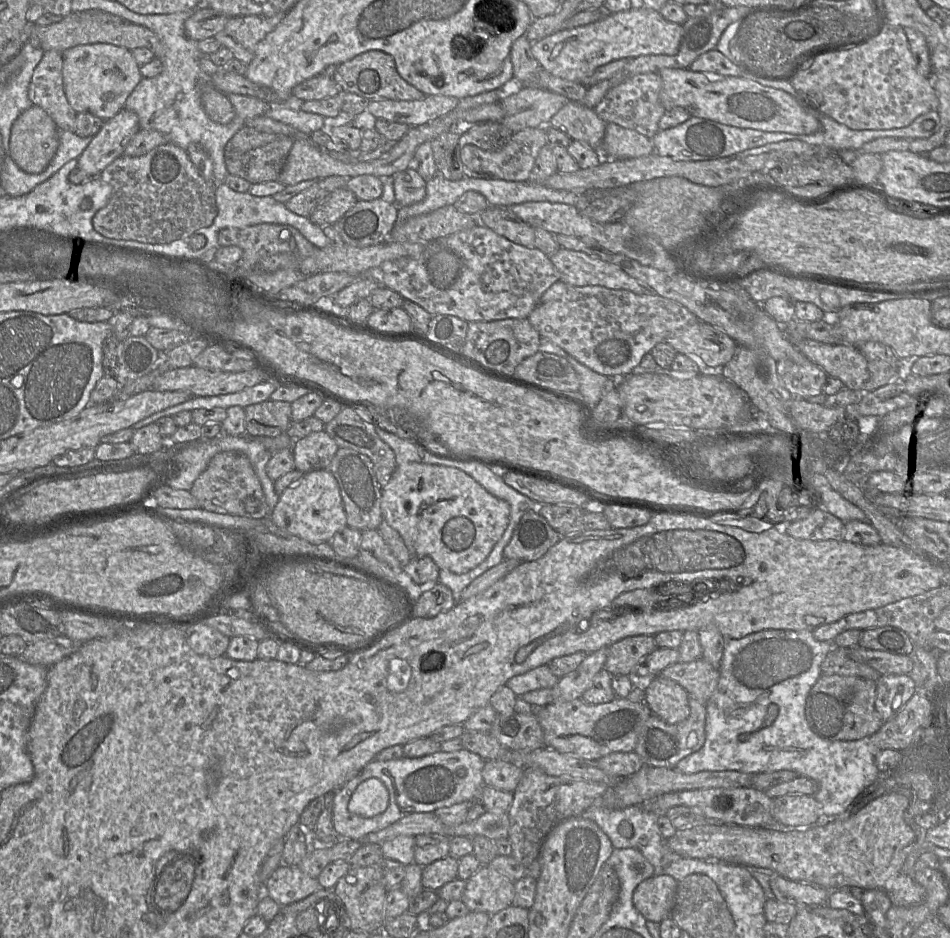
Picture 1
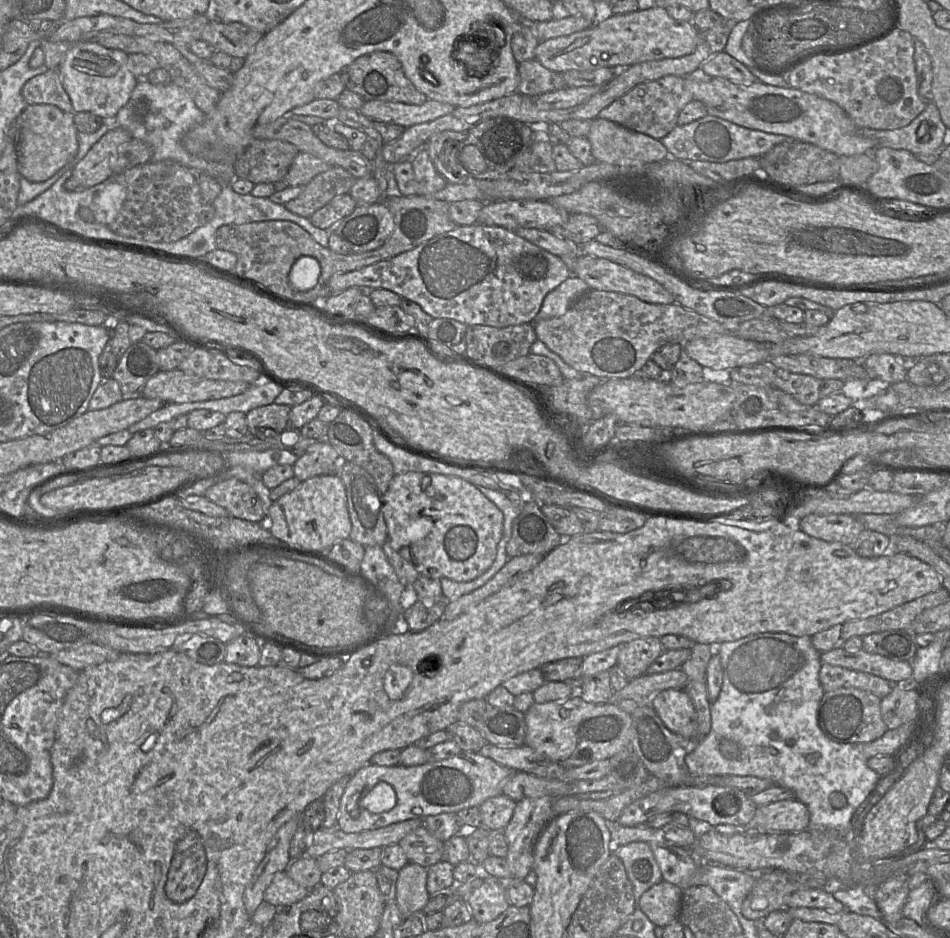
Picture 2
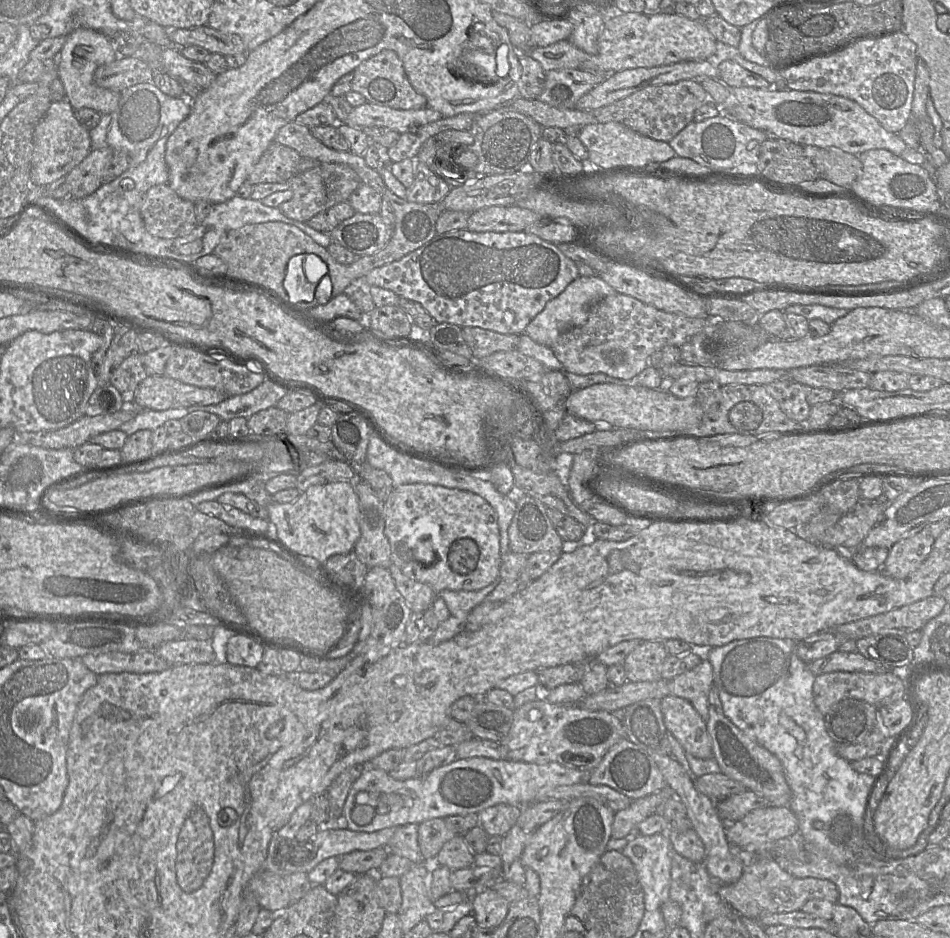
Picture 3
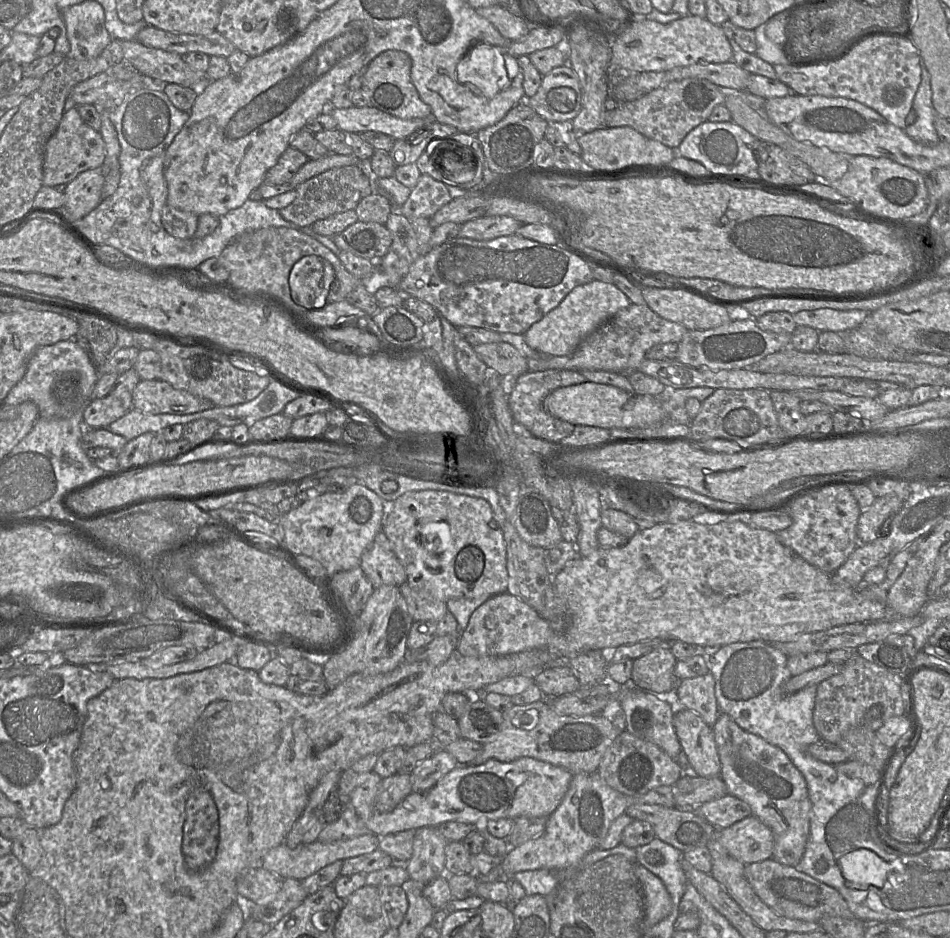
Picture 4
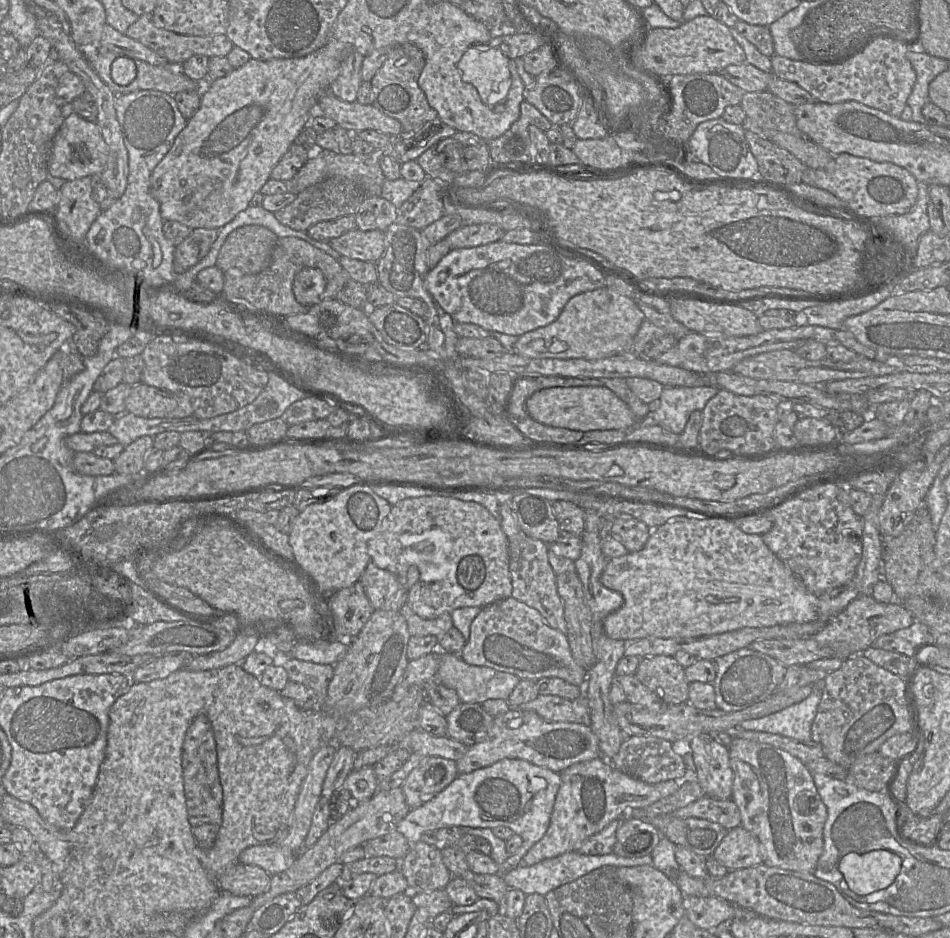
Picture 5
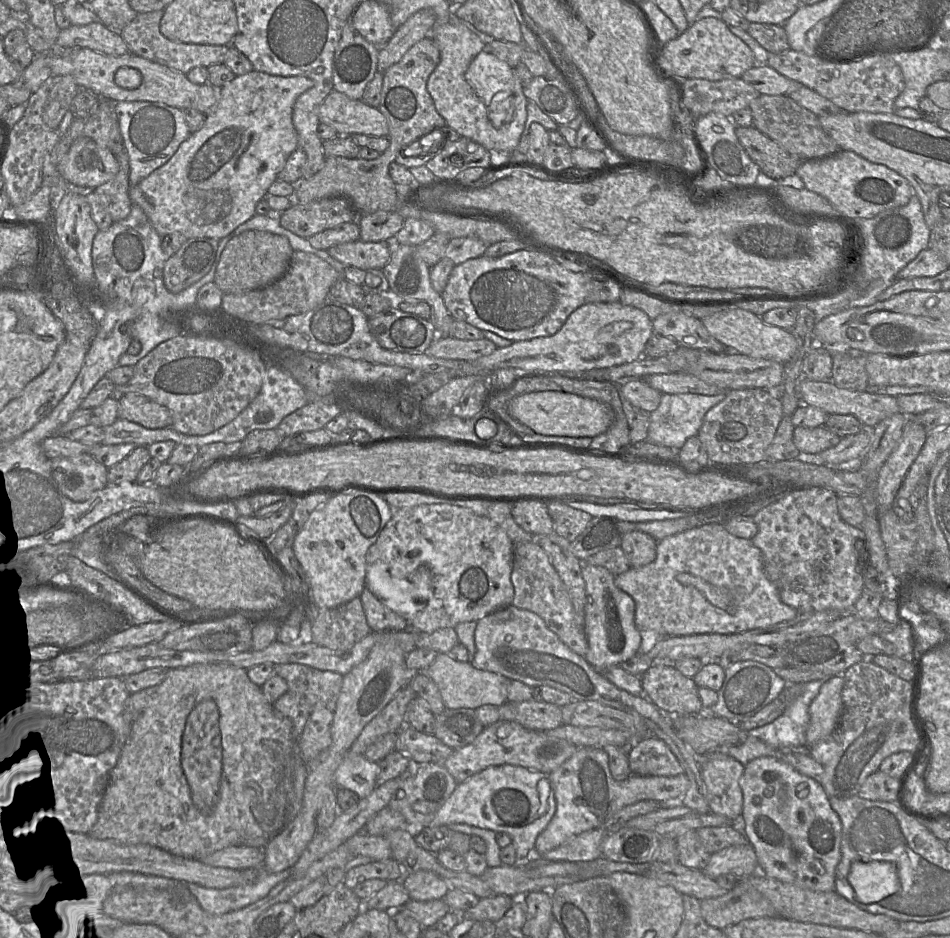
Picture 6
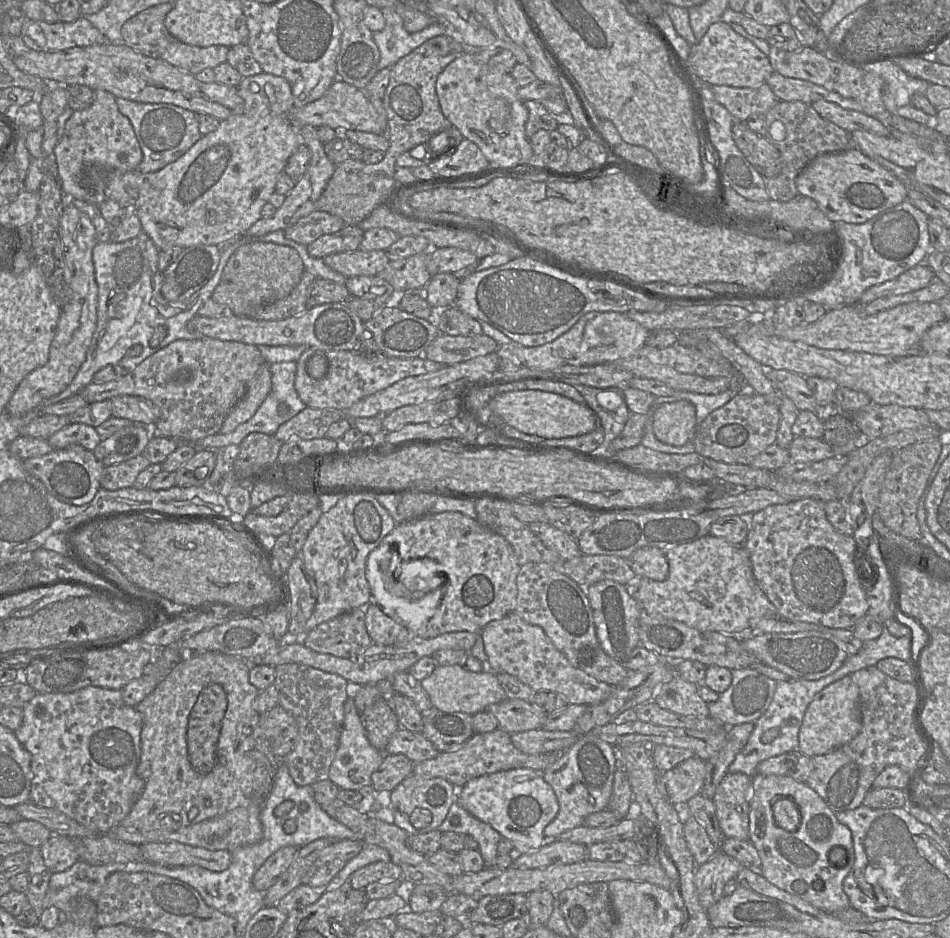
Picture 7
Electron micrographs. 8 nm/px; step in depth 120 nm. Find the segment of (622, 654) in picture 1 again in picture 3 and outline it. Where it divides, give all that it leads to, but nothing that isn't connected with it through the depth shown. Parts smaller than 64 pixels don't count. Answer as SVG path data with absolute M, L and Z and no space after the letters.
M641 641L624 659L623 667L630 682L655 681L661 677L661 667L668 652L660 641Z

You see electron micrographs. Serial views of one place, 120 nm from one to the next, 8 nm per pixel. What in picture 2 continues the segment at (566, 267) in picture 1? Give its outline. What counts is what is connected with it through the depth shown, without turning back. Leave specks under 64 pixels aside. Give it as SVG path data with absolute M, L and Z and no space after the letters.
M581 255L572 275L584 280L590 289L629 294L652 304L674 303L674 297L657 281L606 258Z

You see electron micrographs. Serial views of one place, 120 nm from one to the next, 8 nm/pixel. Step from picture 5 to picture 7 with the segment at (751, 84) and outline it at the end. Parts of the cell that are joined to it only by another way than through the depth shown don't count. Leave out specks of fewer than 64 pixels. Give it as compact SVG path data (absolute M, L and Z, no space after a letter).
M773 72L766 84L770 86L780 101L802 101L811 105L815 101L825 100L845 109L863 111L862 105L854 99L845 98L806 80L782 76L778 72Z

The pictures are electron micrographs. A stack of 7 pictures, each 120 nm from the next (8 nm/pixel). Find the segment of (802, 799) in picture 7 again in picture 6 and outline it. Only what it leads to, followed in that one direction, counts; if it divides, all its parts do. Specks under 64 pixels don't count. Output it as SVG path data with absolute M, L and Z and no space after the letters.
M773 756L756 758L744 766L741 778L745 836L753 846L760 875L818 892L835 891L835 871L841 860L842 823L832 810L822 785Z

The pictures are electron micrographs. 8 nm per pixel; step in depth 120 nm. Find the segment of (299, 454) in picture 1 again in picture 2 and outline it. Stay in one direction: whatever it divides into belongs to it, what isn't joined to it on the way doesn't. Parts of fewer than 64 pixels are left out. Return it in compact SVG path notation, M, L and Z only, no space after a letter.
M318 439L293 465L294 474L304 481L318 475L339 475L347 460L326 440Z

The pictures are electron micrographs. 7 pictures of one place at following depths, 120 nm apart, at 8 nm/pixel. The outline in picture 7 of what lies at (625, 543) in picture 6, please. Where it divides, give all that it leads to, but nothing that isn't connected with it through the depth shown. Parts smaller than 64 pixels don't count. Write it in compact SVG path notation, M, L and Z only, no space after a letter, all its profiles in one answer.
M659 548L638 549L631 555L628 562L637 578L663 581L668 577L669 564L664 552Z

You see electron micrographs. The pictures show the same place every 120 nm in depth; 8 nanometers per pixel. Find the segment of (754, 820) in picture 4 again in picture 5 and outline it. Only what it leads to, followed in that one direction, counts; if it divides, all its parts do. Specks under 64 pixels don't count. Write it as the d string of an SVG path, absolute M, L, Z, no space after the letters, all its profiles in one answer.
M743 826L728 830L711 856L729 871L763 863L758 839Z

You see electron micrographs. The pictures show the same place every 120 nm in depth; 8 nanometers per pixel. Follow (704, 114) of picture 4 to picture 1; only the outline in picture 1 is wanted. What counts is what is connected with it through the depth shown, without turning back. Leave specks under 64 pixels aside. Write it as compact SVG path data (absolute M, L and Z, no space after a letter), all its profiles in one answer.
M659 73L637 74L608 91L605 97L594 108L594 111L606 123L618 124L635 130L652 139L660 130L659 120L666 109L659 100L662 79Z

